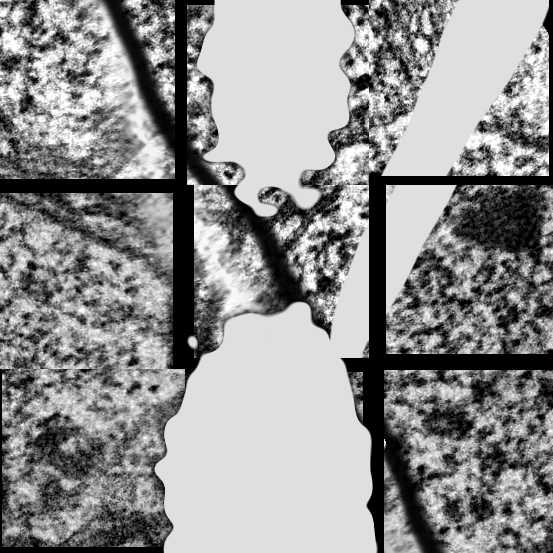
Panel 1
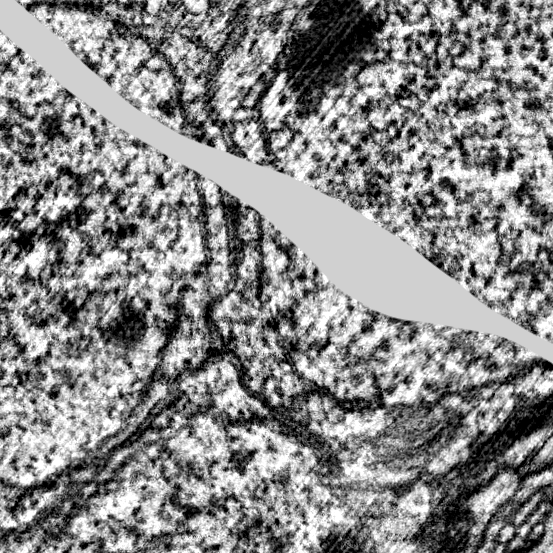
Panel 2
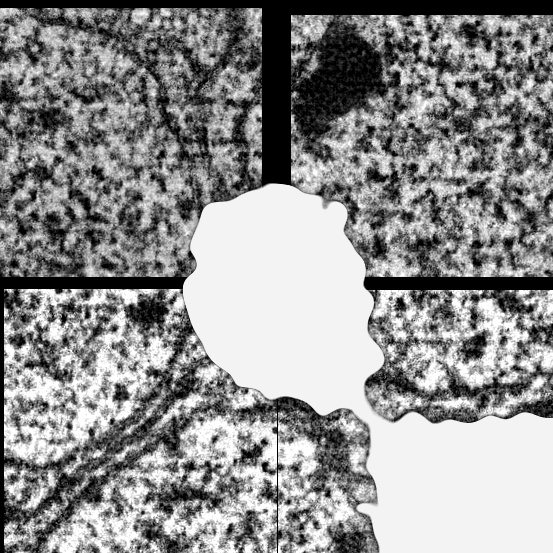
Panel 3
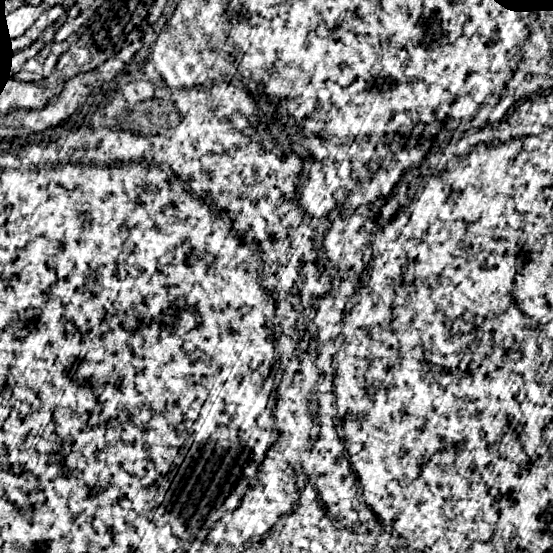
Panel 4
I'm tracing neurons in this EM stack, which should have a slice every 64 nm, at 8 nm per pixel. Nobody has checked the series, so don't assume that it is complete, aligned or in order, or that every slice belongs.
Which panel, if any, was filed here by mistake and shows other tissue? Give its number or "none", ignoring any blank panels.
none

